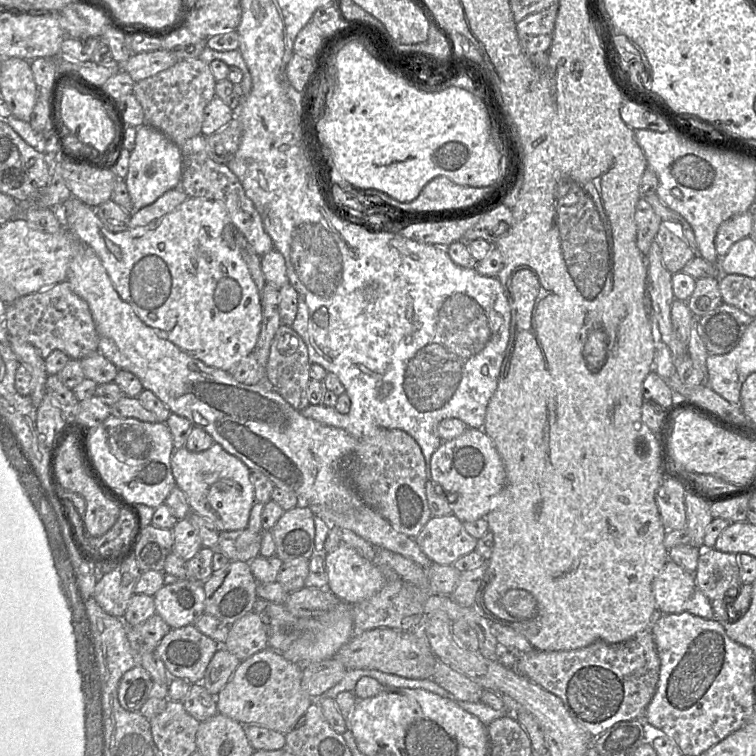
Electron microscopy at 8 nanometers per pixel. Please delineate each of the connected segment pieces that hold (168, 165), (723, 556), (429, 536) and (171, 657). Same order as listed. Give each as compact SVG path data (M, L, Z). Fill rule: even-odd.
M143 124L136 128L136 143L130 155L125 184L130 195L133 212L156 201L165 192L180 187L182 155L180 147L160 130Z
M701 547L694 573L696 589L710 601L727 595L733 598L742 585L738 555L713 548Z
M452 513L431 517L414 540L432 563L439 565L453 565L460 557L474 551L477 544L477 540L465 530L463 522Z
M194 625L170 629L155 649L171 678L200 683L206 668L221 645Z

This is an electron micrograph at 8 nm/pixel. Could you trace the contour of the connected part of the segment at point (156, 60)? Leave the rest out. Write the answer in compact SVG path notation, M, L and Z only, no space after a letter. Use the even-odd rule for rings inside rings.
M160 49L133 54L124 64L119 65L136 83L172 67L178 61L175 55Z

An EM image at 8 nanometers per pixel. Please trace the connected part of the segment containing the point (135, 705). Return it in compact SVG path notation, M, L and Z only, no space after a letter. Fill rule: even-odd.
M139 664L128 670L118 684L118 700L123 709L140 712L149 699L153 680L150 674Z

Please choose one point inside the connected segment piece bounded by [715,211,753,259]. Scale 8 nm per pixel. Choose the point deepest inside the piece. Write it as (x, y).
(739, 226)

